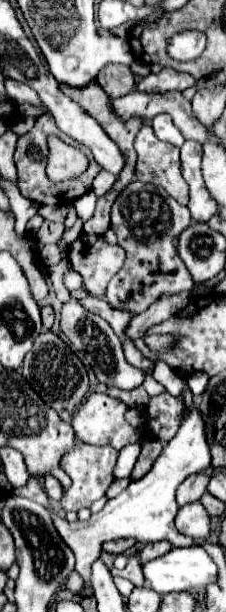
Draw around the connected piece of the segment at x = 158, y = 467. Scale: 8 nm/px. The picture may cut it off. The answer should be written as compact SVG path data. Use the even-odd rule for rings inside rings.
M194 404L194 406L190 406L188 416L184 418L176 436L164 446L164 450L158 456L158 460L154 462L152 470L144 478L128 484L128 488L120 496L108 500L106 506L98 514L92 514L88 520L68 522L64 518L58 518L58 514L50 508L50 498L46 496L46 492L42 490L40 482L34 476L30 478L30 482L24 488L16 490L16 494L24 496L24 498L30 498L30 500L42 504L46 510L50 510L52 522L58 530L58 534L68 544L68 548L72 548L72 552L76 556L76 572L82 576L84 588L88 592L92 592L90 566L92 566L94 560L98 560L98 556L102 554L102 544L108 542L108 540L134 538L138 542L168 540L172 546L192 546L192 544L196 544L192 538L180 534L174 526L174 516L178 512L178 504L176 504L174 494L176 494L176 488L190 474L204 472L206 468L210 468L210 446L208 446L208 440L206 440L206 422L200 414L200 408Z

